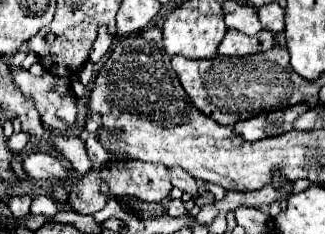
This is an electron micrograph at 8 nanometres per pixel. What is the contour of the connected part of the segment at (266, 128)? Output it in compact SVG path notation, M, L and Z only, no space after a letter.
M305 104L289 106L279 112L269 112L269 114L259 114L249 120L241 120L233 126L233 132L239 134L241 140L255 142L261 138L271 138L279 136L283 132L289 132L293 128L293 122L297 116L301 116L307 110Z

